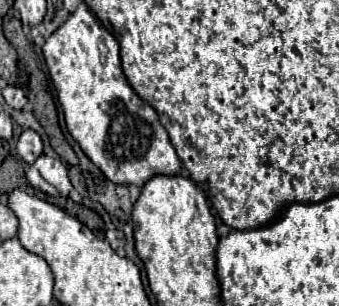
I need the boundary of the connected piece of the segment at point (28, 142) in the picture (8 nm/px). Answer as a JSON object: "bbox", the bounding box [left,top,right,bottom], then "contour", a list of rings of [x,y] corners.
{"bbox":[16,130,42,164],"contour":[[[24,130],[22,136],[18,138],[16,150],[18,150],[18,156],[24,162],[32,164],[42,154],[42,140],[40,140],[40,136],[34,130]]]}

